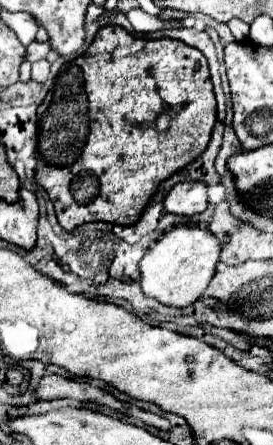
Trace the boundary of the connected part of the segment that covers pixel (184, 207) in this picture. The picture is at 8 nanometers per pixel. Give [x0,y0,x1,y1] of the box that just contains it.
[164,181,208,215]

